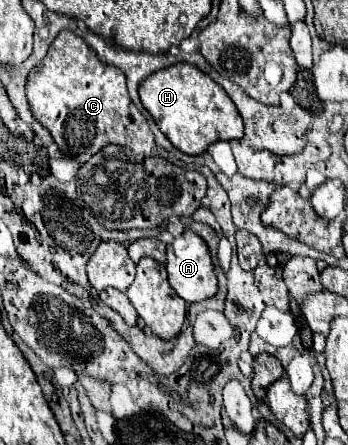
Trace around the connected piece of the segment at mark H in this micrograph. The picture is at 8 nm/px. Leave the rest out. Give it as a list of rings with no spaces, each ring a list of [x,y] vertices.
[[[178,63],[164,67],[152,73],[152,77],[144,79],[138,93],[144,109],[154,117],[160,131],[176,149],[186,155],[200,155],[218,139],[230,141],[242,137],[242,117],[232,99],[218,83],[214,83],[194,65]]]

